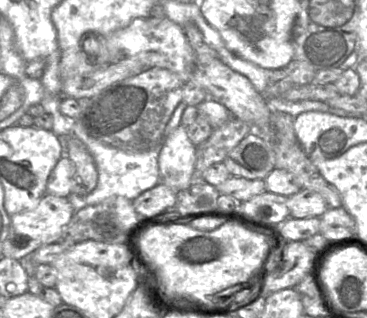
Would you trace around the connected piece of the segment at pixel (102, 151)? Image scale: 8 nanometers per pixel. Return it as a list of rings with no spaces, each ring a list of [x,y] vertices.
[[[85,139],[82,142],[94,159],[98,172],[98,181],[95,189],[90,194],[81,196],[71,193],[66,197],[74,211],[86,206],[97,205],[106,198],[115,195],[134,200],[141,193],[160,183],[158,158],[163,144],[159,143],[146,152],[134,153],[107,146],[95,139]]]

